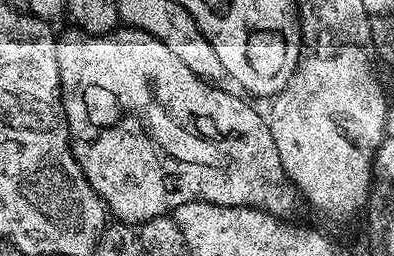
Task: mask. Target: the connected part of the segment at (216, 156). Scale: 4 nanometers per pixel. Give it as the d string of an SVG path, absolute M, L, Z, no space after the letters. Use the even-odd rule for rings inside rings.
M121 26L116 29L112 34L106 34L103 36L90 36L80 30L72 30L64 37L63 35L57 41L57 57L59 58L59 82L61 83L61 98L60 102L65 111L65 117L67 118L67 126L69 127L69 147L73 149L73 157L79 162L79 166L83 170L83 174L87 178L87 182L91 182L91 190L95 190L95 194L98 198L105 203L106 209L110 213L113 212L117 215L116 219L120 223L130 226L140 226L148 222L148 220L157 220L160 216L167 216L176 213L179 206L183 206L191 202L192 200L202 200L207 204L214 204L215 206L227 206L228 208L255 208L266 214L272 214L277 218L285 218L285 215L292 210L296 204L299 204L299 193L293 184L290 182L289 177L285 175L283 170L283 162L279 162L279 150L275 150L275 138L271 138L271 130L269 129L266 117L261 116L255 110L251 110L249 100L243 98L240 100L237 96L232 96L229 92L224 92L223 89L217 88L221 86L214 86L212 83L206 82L191 70L187 70L187 66L183 66L183 62L179 62L179 58L175 58L175 54L171 50L167 50L167 46L163 42L159 42L159 38L155 38L150 32L143 32L140 28L130 28L128 26ZM228 132L246 132L249 135L249 149L244 152L241 148L233 148L229 152L229 156L224 156L223 153L217 149L217 144L213 140L217 140L220 136L225 136Z

